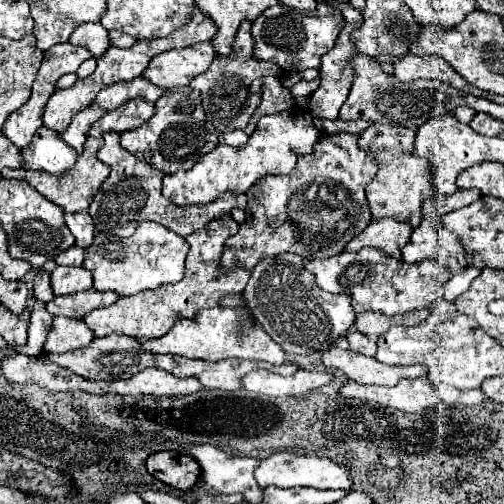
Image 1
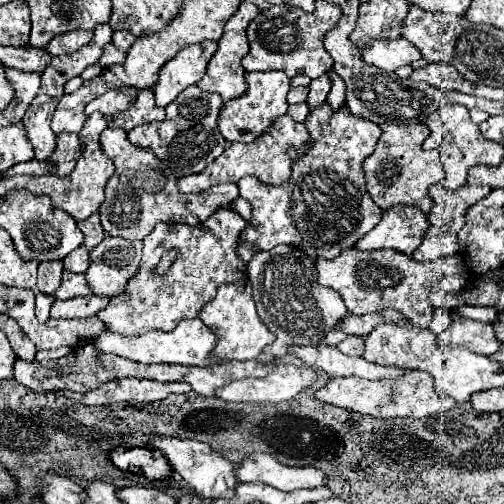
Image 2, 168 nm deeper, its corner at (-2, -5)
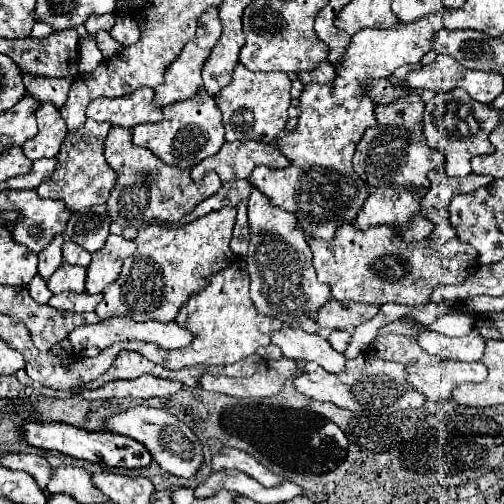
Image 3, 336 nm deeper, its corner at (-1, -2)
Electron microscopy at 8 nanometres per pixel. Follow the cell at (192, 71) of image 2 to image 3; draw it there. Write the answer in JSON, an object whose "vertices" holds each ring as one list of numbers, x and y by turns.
{"vertices":[[209,8,201,18,199,18,199,32,195,34,195,40,189,40,189,44,183,48,183,52,179,54,179,58,175,60,175,64,171,64,165,72,165,82,155,88,155,98,153,98,153,104,163,108,163,106,169,106,169,104,175,104,175,102,181,102,181,100,187,100,195,94,199,94,203,88,203,80,201,80,201,70,203,70,203,64,207,62,207,56,211,54,213,46,217,44,221,36,221,20,219,20,219,12,217,8]]}

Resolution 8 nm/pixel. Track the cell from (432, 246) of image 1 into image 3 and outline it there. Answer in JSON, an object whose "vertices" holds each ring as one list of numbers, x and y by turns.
{"vertices":[[435,170,429,172,431,188,421,200,421,212,435,224,433,240,435,244,443,244,455,236,455,228,451,226,449,220,449,202,455,194,465,194,465,192,475,192,481,186,487,186,493,182,491,176,485,174,469,174,467,178,453,178,447,176,445,170]]}

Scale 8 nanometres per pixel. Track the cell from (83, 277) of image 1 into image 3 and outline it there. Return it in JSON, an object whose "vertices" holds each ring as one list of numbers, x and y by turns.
{"vertices":[[61,262,61,268,53,272,53,276,47,280,47,286,53,294,61,294,65,290,85,292,85,268]]}

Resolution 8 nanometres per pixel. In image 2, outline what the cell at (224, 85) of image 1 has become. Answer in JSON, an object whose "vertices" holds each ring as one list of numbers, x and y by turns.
{"vertices":[[242,3,240,9,236,11,236,15,232,15,232,19,226,23,224,35,218,41,218,49,216,49,214,57,210,59,210,63,208,63,208,71,198,81,200,89,204,89,208,93,218,93,222,97,222,103,226,103,228,99,236,99,236,97,244,95,244,91,248,87,240,61,250,51,250,43,248,43,248,37,246,37,246,27,248,27,248,23,252,19,254,19,254,7,252,7,252,3]]}

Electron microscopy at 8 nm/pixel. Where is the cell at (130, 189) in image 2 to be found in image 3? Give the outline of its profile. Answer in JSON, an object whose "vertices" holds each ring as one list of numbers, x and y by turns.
{"vertices":[[113,126,109,136,105,138,105,158,107,164,117,172,117,186,107,200,107,210,113,222,121,228,133,226,143,228,145,220,165,220,177,222,185,214,189,214,199,202,209,198,221,188,221,180,217,172,209,172,203,180,191,180,189,170,181,170,169,164,163,164,153,152,147,148,139,148,131,142,131,128]]}

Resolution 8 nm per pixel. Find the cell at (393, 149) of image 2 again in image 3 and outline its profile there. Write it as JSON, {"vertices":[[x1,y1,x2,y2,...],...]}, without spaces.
{"vertices":[[393,80,393,88,403,94,401,100,393,100,391,104,375,106,377,126,371,126,361,136,353,156,355,172,371,186,383,184,415,184,415,186,429,186,427,174,433,168,443,168,445,160,439,150,427,146,423,136,423,108,425,102,421,96,411,90,405,82]]}

